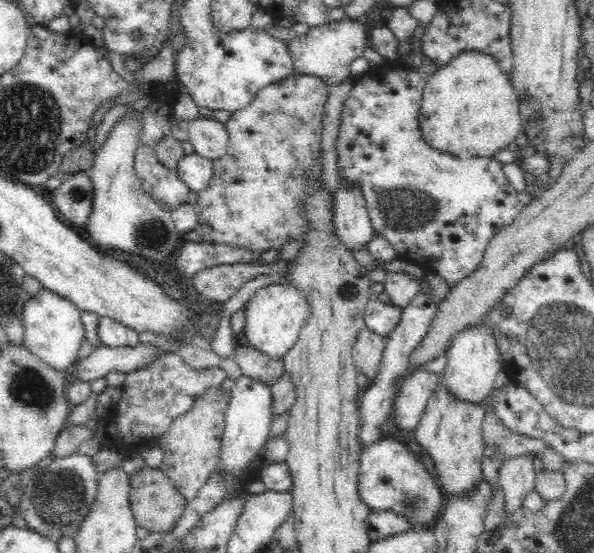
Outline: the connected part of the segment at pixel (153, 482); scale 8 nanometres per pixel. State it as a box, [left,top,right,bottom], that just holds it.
[128,465,187,532]

